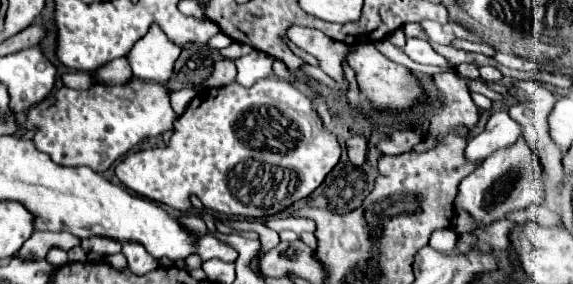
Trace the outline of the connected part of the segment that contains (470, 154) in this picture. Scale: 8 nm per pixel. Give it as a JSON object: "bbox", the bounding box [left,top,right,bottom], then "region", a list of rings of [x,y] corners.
{"bbox":[466,112,522,160],"region":[[[494,112],[478,136],[466,146],[468,160],[486,160],[494,150],[510,146],[522,134],[522,126],[510,118],[508,112]]]}

